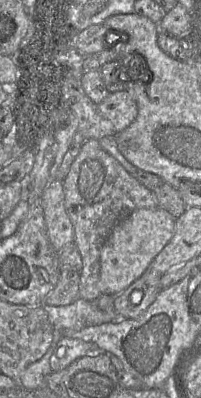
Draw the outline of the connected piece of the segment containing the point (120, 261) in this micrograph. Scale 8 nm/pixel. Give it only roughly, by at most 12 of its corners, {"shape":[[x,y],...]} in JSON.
{"shape":[[160,207],[121,220],[101,248],[101,293],[139,279],[174,236]]}

